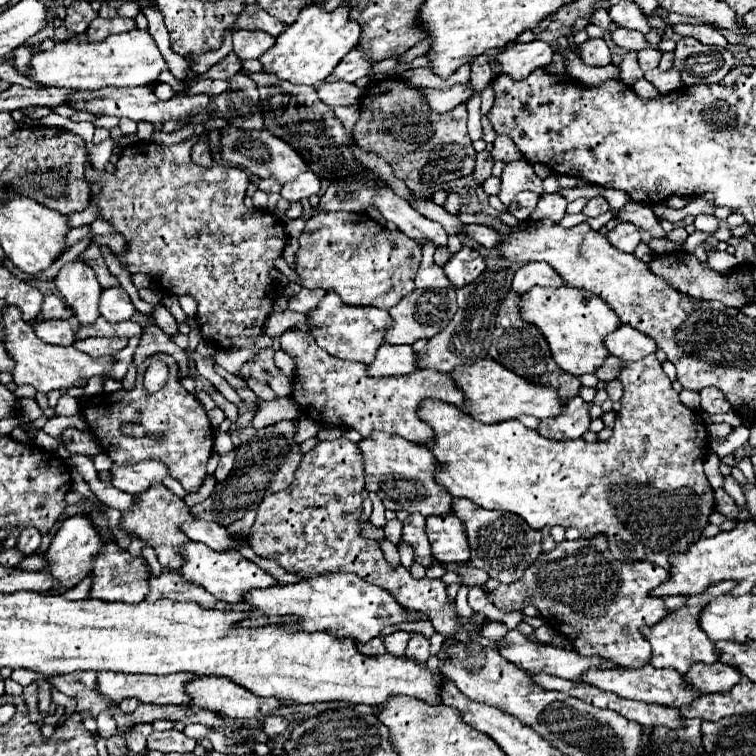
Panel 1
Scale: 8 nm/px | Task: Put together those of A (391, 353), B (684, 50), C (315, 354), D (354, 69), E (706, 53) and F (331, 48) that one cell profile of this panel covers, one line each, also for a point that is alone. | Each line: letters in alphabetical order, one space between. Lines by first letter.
A
B E
C
D
F

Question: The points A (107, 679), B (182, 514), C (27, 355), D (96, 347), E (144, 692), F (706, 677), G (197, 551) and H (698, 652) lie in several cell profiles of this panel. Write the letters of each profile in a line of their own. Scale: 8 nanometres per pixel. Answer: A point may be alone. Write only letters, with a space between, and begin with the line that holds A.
A E
B
C
D
F
G
H

